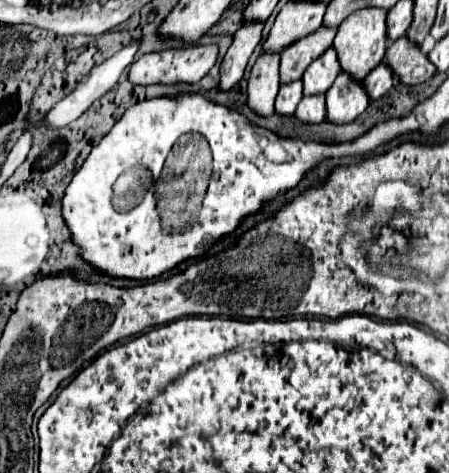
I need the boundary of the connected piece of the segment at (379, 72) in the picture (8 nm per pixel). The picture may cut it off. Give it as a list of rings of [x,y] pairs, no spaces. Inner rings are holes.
[[[385,63],[377,65],[365,77],[365,89],[369,89],[369,101],[375,101],[375,99],[383,97],[391,89],[391,85],[393,85],[393,73]]]

